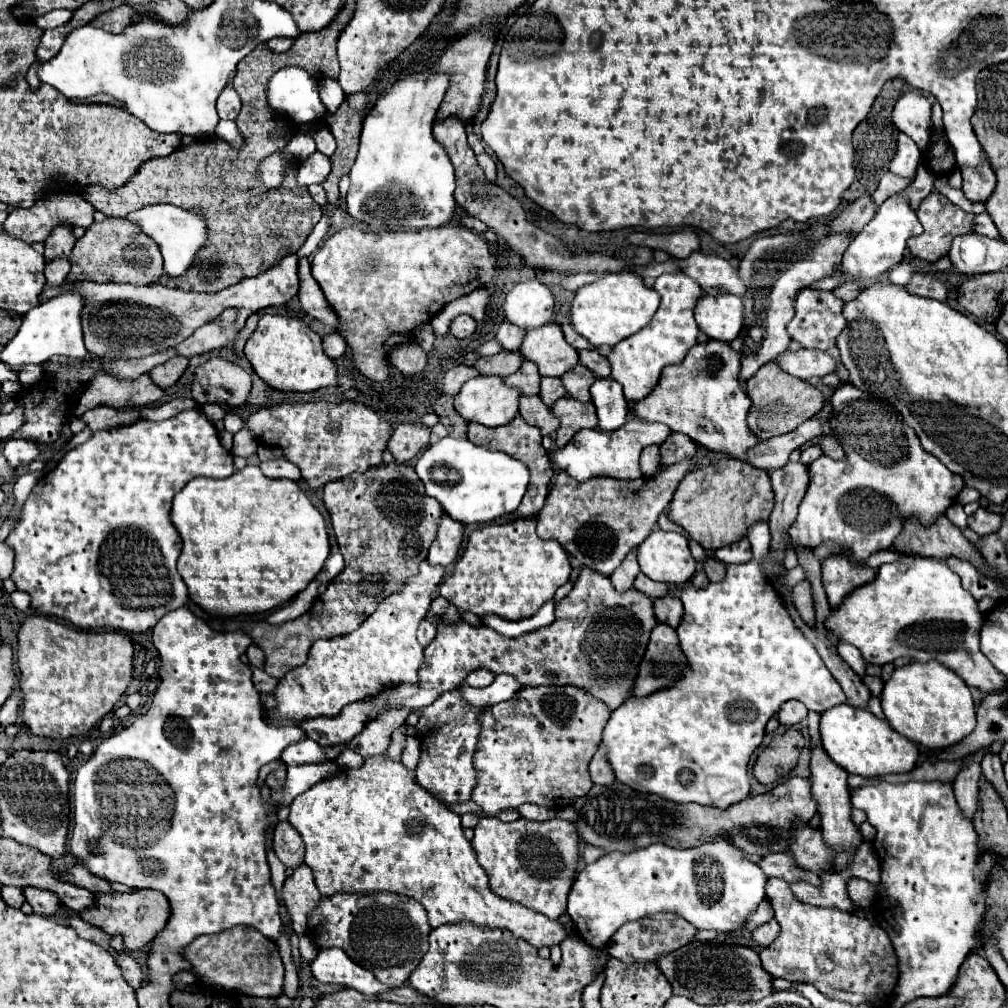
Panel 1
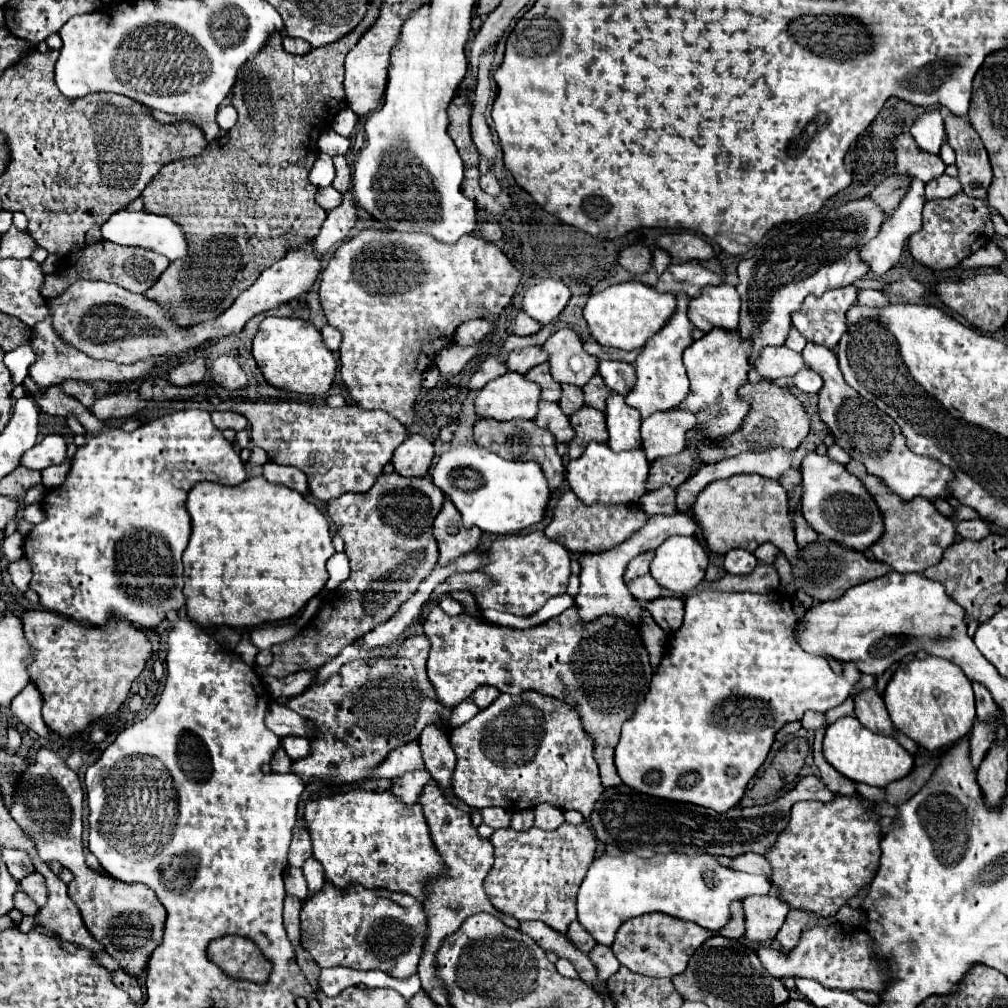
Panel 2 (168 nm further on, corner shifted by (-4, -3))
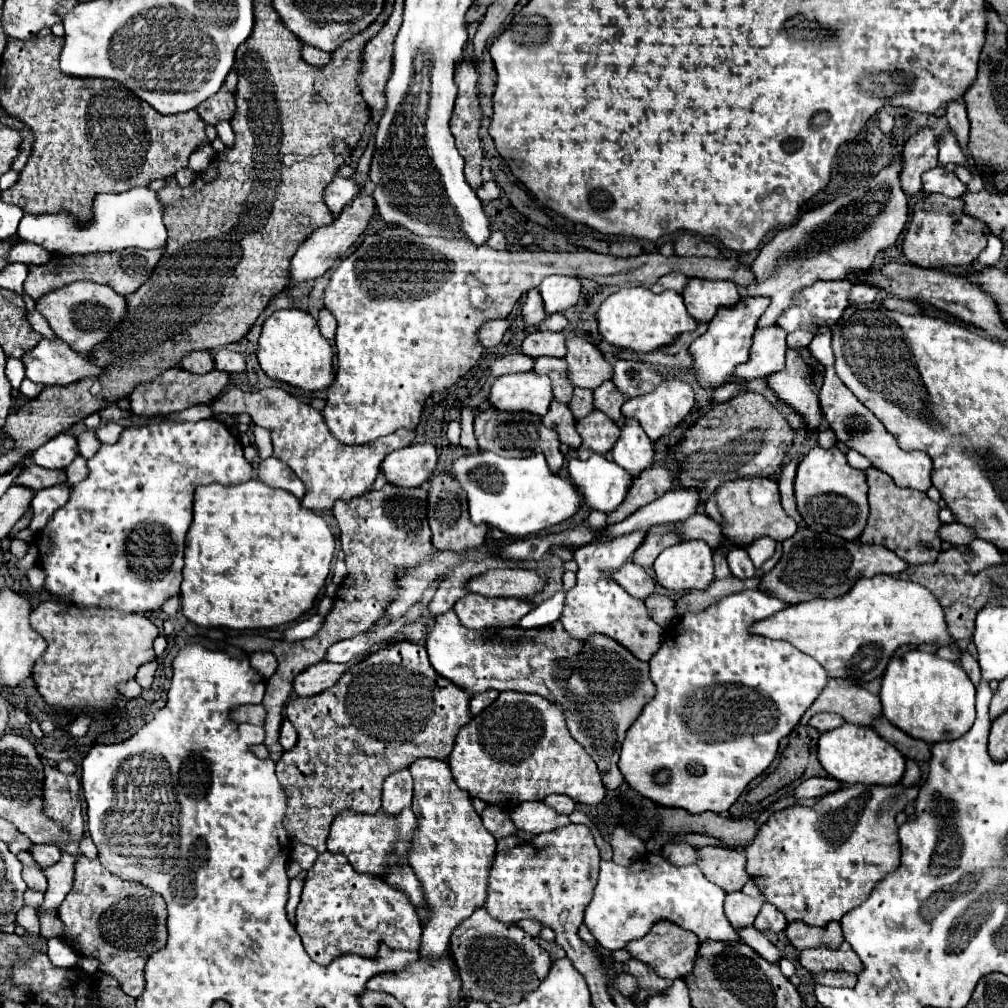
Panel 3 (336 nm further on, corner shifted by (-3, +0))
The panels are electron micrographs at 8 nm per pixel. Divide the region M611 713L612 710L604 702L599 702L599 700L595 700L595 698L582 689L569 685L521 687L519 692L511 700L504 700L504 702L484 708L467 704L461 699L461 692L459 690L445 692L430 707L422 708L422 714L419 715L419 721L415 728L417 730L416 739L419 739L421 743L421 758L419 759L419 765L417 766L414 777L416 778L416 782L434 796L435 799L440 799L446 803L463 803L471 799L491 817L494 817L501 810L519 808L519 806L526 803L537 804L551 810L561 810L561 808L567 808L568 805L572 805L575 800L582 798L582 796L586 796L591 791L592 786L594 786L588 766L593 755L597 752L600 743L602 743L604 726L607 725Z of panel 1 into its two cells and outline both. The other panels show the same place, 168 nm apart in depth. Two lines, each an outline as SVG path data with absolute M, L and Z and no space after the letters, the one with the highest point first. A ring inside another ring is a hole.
M542 685L521 687L511 698L486 706L478 716L480 731L473 766L477 772L471 800L488 816L495 816L507 808L519 808L531 803L551 810L561 810L586 796L594 783L589 774L589 763L602 743L602 733L612 710L604 702L595 700L575 686Z
M459 690L445 692L439 696L438 700L430 707L422 708L422 714L419 715L416 739L421 743L421 758L417 766L414 777L428 793L435 799L440 799L446 803L465 802L471 798L473 788L475 788L477 777L475 767L473 766L473 755L477 749L480 724L478 716L482 712L482 707L475 707L467 704L461 699Z

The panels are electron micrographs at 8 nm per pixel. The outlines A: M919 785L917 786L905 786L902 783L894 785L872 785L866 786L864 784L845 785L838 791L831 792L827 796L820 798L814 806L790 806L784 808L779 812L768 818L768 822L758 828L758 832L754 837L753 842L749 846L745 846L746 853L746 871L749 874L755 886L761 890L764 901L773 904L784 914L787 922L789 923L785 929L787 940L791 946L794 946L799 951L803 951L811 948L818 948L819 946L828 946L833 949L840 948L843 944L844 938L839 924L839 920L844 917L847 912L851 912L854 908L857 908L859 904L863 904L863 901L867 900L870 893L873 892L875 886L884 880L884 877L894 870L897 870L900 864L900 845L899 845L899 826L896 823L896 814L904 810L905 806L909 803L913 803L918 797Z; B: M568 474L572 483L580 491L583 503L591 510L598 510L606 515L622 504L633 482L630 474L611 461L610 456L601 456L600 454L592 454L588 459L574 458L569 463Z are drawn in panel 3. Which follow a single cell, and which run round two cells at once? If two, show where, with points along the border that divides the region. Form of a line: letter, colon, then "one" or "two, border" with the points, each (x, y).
A: two, border (838, 922), (835, 920), (830, 921), (825, 926), (810, 925), (798, 920), (789, 923)
B: one

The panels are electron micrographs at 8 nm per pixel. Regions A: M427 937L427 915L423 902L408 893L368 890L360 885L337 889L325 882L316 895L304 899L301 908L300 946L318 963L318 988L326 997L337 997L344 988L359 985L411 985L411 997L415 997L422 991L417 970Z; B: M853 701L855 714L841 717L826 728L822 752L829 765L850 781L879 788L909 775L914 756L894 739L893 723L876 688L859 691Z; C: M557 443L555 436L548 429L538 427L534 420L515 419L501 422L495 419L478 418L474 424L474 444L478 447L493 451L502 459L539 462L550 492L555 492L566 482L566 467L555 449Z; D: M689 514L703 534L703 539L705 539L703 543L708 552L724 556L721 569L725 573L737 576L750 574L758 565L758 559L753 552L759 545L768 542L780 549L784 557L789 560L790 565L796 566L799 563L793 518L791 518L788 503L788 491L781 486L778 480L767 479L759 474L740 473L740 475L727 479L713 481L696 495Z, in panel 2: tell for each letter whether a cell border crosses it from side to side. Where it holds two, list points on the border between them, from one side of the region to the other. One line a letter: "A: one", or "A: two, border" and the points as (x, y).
A: two, border (320, 968), (344, 965), (355, 969), (378, 969), (399, 979), (416, 974)
B: two, border (855, 714), (856, 718), (864, 726), (893, 736)
C: one
D: two, border (752, 552), (747, 548), (736, 547), (731, 548), (724, 555)

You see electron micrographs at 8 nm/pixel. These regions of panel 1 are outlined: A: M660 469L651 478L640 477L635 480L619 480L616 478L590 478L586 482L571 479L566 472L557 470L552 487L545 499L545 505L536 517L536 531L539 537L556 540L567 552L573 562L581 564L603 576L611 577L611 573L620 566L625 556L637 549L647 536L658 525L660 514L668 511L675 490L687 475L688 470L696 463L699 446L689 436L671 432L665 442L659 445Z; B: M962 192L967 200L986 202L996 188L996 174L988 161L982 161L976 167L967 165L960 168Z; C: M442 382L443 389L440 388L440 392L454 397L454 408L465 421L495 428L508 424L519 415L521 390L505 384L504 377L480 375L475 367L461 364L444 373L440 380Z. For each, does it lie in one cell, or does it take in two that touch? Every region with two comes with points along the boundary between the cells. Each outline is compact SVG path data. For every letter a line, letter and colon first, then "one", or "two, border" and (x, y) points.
A: two, border (695, 458), (687, 458), (661, 468)
B: one
C: two, border (479, 375), (471, 377), (454, 397)

